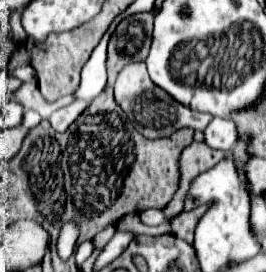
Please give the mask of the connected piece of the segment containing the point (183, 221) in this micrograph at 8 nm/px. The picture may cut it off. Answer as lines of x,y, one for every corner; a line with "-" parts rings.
197,206
197,208
189,210
189,212
181,212
173,220
173,234
191,244
193,242
193,230
195,230
199,218
205,214
205,210
207,210
207,206

